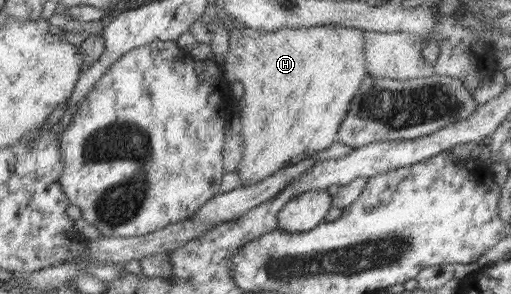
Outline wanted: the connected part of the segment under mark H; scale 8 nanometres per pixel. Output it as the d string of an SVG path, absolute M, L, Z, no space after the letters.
M229 19L226 26L230 26L230 35L229 50L223 58L223 76L231 83L241 82L245 89L239 115L242 147L245 149L241 163L234 172L241 176L241 187L247 187L337 143L341 122L347 116L361 83L369 75L364 55L364 30L323 25L281 27L265 32L234 24Z

